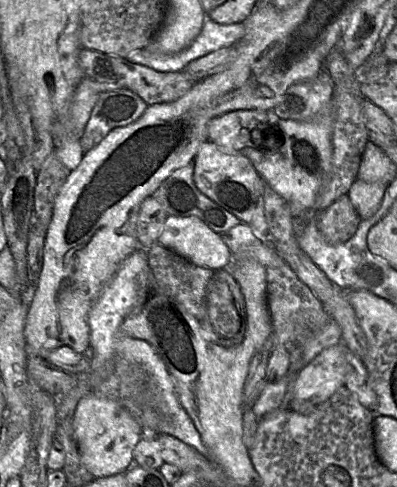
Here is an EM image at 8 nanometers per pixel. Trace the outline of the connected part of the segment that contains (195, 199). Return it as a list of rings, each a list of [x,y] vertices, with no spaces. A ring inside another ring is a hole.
[[[191,162],[175,170],[152,195],[162,205],[168,216],[196,217],[220,236],[241,223],[240,219],[209,199],[197,188],[194,183],[193,174],[194,165]]]

